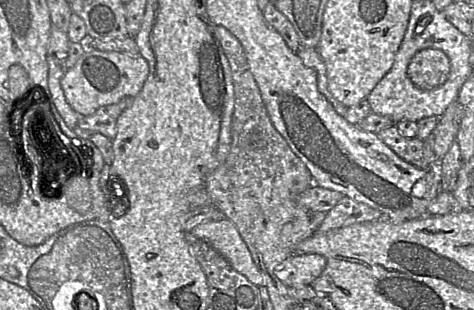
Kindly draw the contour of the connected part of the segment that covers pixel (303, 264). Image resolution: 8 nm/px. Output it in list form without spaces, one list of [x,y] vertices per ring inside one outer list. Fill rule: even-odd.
[[[295,253],[276,267],[277,277],[288,287],[310,285],[323,271],[326,259],[315,253]]]

